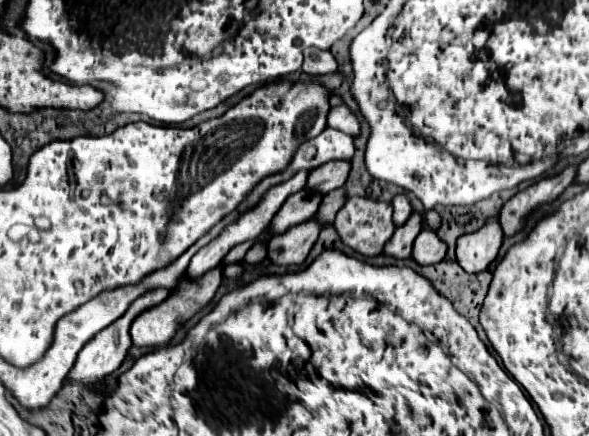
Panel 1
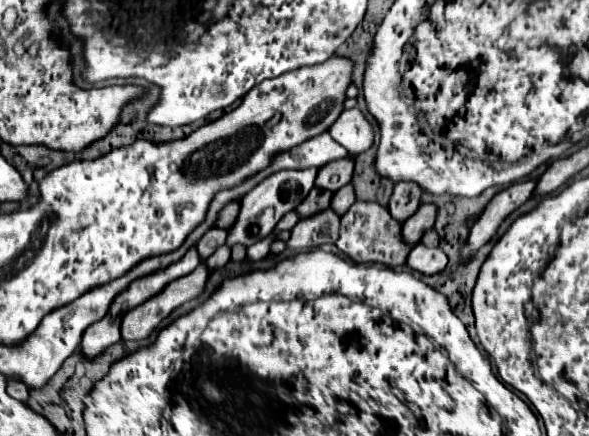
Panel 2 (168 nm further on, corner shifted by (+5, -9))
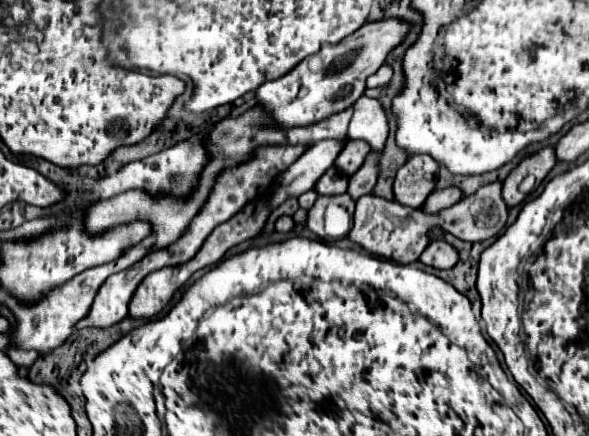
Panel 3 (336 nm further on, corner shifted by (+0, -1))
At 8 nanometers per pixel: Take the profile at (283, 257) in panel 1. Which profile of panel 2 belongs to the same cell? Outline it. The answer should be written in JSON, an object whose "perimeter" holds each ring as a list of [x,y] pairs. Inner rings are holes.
{"perimeter":[[[325,209],[313,217],[305,217],[301,219],[293,231],[291,231],[291,239],[287,241],[289,249],[313,249],[315,245],[323,245],[323,243],[335,243],[339,235],[339,215],[333,209]],[[329,223],[331,225],[331,233],[329,235],[321,235],[321,227]]]}

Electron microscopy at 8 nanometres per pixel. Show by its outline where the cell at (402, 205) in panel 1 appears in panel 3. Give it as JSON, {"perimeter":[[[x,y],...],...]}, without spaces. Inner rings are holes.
{"perimeter":[[[430,155],[410,157],[396,175],[394,199],[406,207],[420,209],[428,193],[434,189],[438,165]]]}

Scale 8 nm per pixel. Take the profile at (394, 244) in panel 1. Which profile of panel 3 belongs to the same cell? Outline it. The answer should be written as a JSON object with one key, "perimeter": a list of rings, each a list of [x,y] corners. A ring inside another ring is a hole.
{"perimeter":[[[446,187],[446,189],[440,189],[440,191],[432,191],[432,193],[428,195],[428,199],[424,201],[422,209],[424,209],[424,213],[428,213],[428,215],[436,215],[438,211],[452,207],[452,205],[458,203],[460,199],[462,199],[462,191],[460,191],[460,189],[456,189],[456,187]]]}

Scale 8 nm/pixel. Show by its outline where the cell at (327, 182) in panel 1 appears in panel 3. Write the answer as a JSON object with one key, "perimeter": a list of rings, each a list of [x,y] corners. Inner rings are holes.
{"perimeter":[[[346,141],[344,149],[334,161],[336,169],[342,169],[342,173],[356,173],[358,167],[364,163],[366,155],[370,153],[370,145],[366,141]]]}

